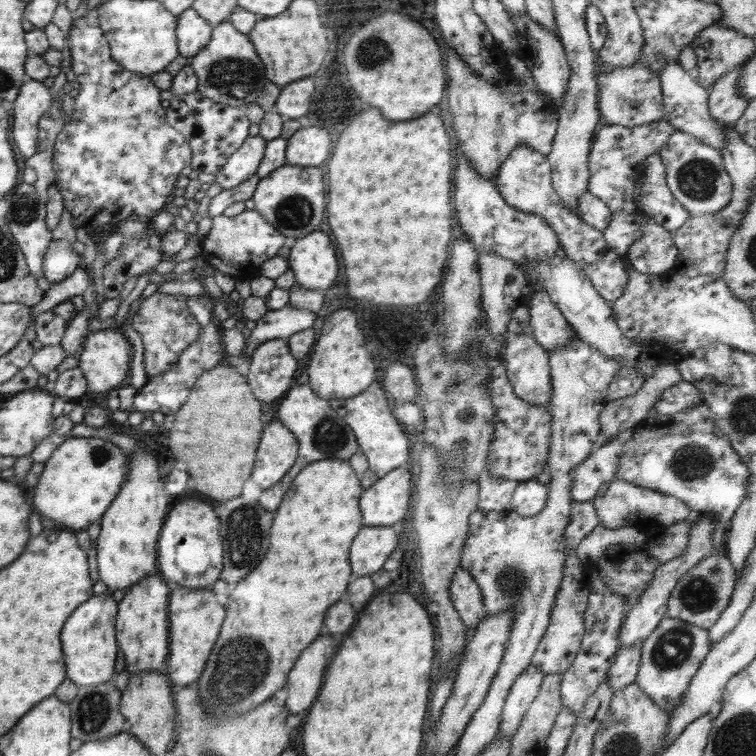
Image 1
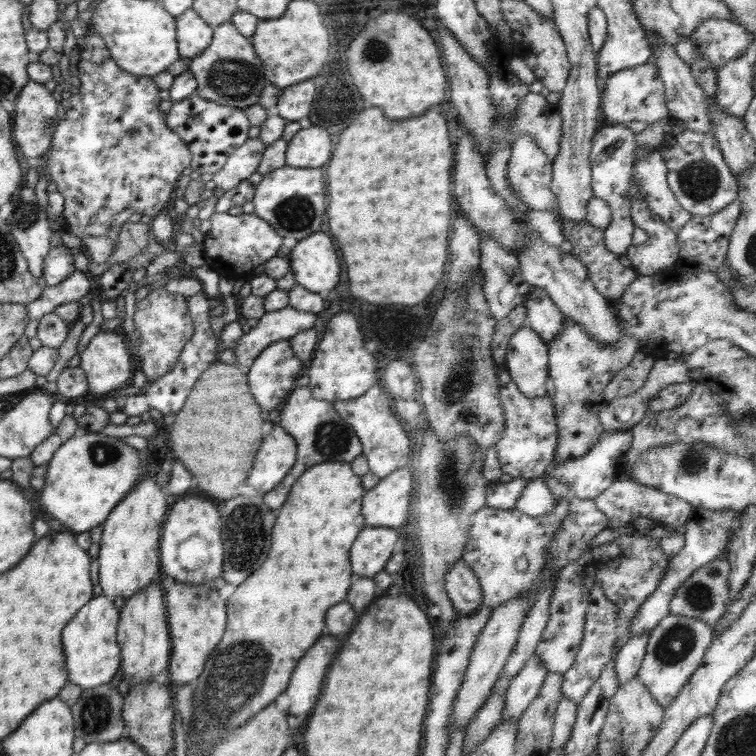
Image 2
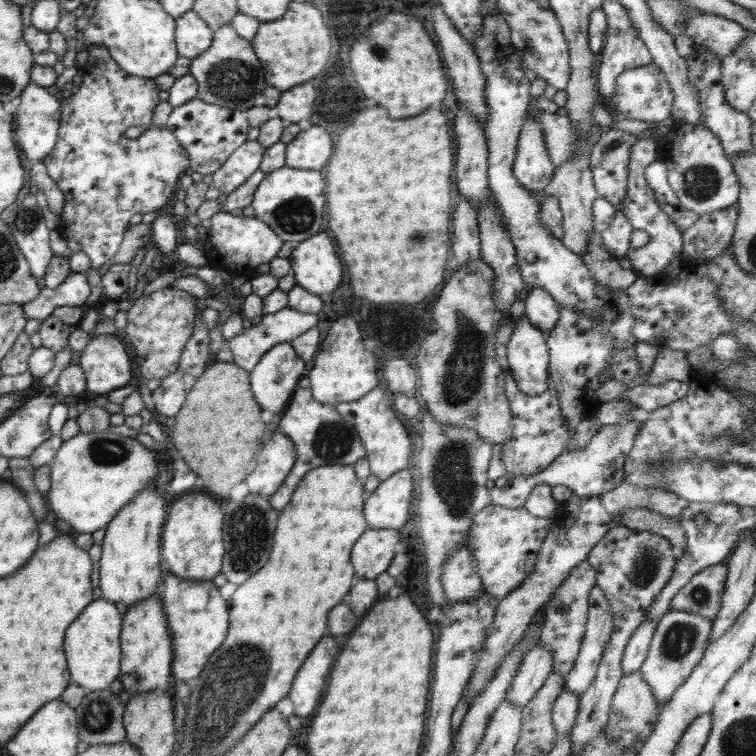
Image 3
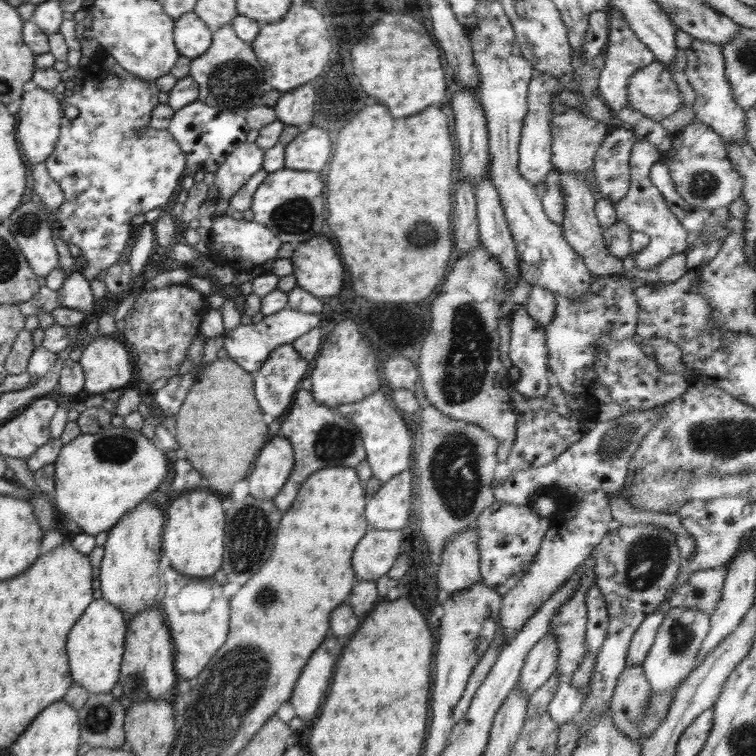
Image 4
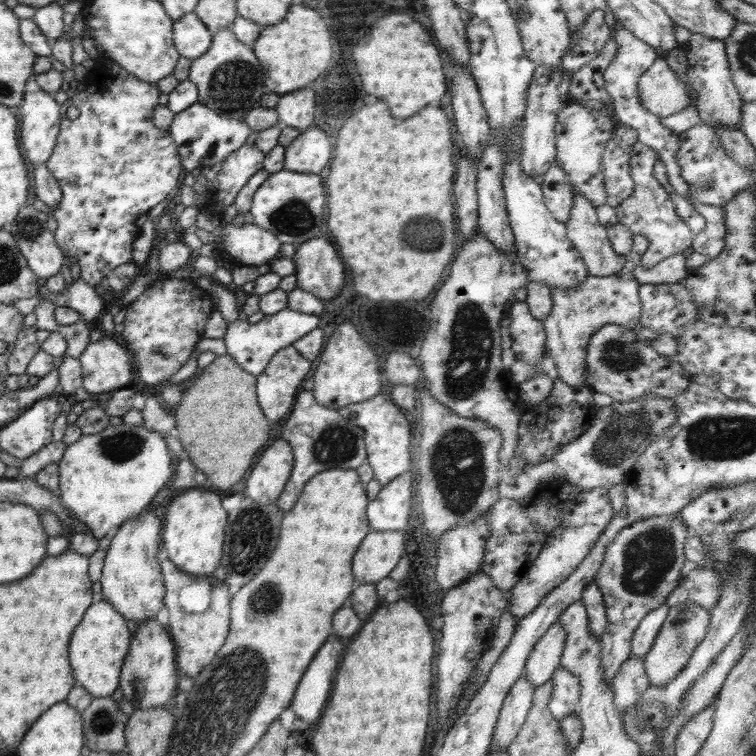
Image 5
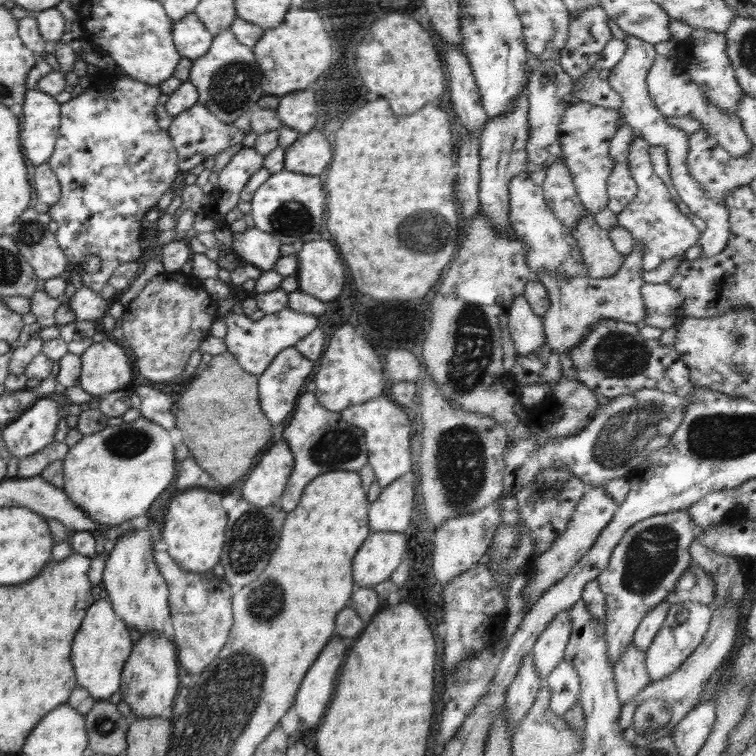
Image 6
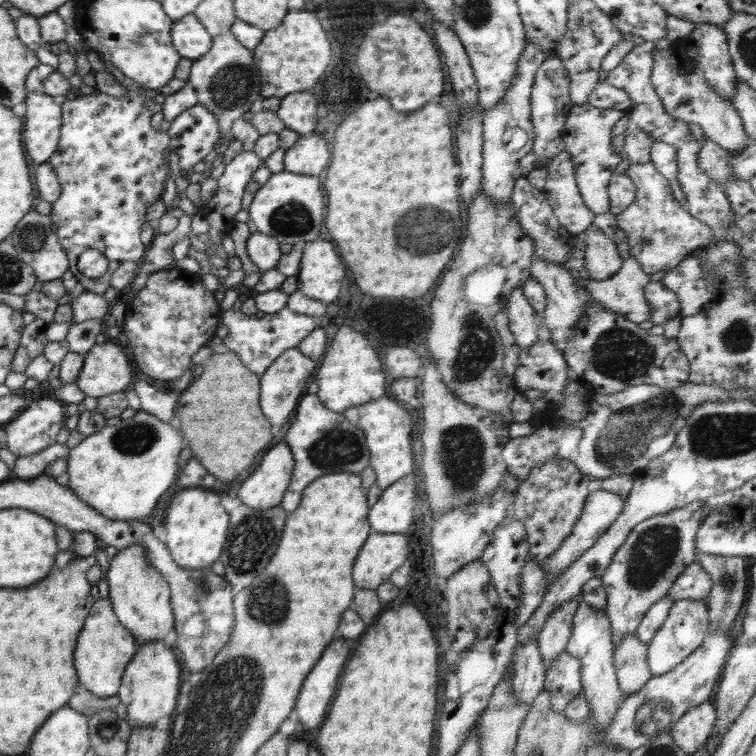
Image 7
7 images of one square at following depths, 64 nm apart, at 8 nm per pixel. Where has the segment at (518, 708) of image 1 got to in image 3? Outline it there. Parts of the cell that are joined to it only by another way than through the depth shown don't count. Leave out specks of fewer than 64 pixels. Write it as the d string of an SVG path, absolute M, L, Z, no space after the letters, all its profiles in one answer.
M541 642L535 644L524 654L506 699L516 706L526 706L553 672L552 665L552 653Z

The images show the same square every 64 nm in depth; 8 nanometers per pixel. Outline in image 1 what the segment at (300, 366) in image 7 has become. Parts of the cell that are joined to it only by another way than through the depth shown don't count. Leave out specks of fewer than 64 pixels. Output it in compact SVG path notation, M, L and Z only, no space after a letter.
M285 339L267 340L251 352L251 363L246 380L252 394L270 404L281 398L294 383L298 359L292 356Z

